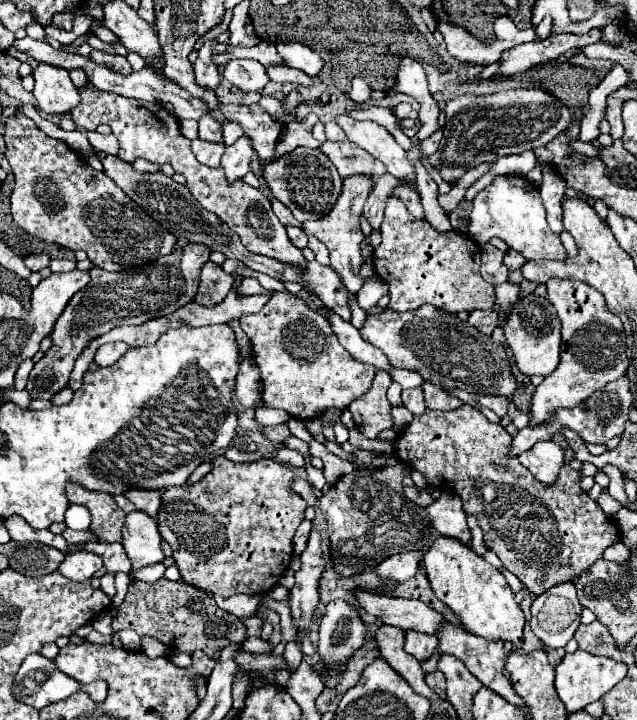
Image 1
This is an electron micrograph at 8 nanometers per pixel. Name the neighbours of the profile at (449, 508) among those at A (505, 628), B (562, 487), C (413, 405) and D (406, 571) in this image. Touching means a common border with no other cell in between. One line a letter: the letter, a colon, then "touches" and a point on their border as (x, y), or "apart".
A: touches (456, 538)
B: touches (458, 496)
C: apart
D: apart

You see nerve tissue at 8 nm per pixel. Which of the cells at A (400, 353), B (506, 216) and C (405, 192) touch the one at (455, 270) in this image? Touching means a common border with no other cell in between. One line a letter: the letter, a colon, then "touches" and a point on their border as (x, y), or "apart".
A: touches (422, 305)
B: touches (473, 239)
C: touches (407, 207)

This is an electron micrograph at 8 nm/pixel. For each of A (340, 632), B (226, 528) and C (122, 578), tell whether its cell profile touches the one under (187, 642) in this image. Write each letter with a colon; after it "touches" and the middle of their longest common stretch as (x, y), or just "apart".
A: apart
B: touches (194, 585)
C: touches (126, 593)

